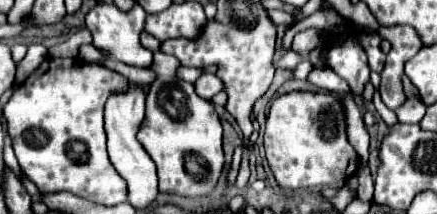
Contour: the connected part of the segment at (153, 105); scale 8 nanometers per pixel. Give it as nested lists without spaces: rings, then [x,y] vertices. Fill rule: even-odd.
[[[155,52],[153,54],[153,70],[157,72],[157,80],[151,84],[149,96],[147,96],[147,112],[145,112],[145,120],[139,128],[139,142],[143,144],[143,148],[147,150],[147,154],[153,158],[153,162],[157,164],[157,176],[159,176],[159,192],[163,194],[179,194],[185,198],[205,198],[211,196],[211,192],[215,190],[219,176],[223,172],[223,148],[221,148],[221,122],[219,116],[213,108],[213,104],[209,100],[203,100],[195,94],[193,84],[187,82],[179,82],[173,80],[171,76],[175,76],[179,62],[173,56],[167,56],[163,52]]]

